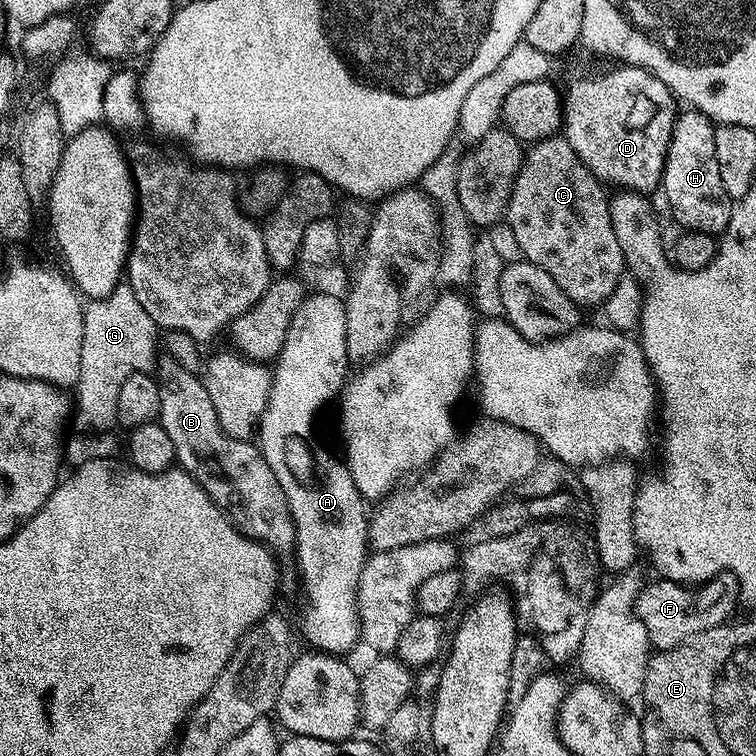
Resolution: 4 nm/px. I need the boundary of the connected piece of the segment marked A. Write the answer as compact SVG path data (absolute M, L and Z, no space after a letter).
M320 292L317 296L312 294L305 295L304 301L298 306L298 310L294 314L294 318L290 322L290 330L286 334L286 340L282 346L282 350L276 356L274 367L272 368L272 389L270 390L270 398L266 410L260 419L260 427L258 429L258 447L262 455L266 458L266 466L270 466L270 470L274 470L274 478L278 478L278 486L282 490L282 494L288 503L288 509L292 515L292 521L296 527L296 550L294 560L300 563L300 576L304 579L304 596L308 601L304 604L304 613L300 616L300 632L304 635L304 640L309 644L309 649L315 650L320 654L329 656L343 657L344 652L351 650L355 644L361 643L360 638L360 615L356 612L356 591L358 590L358 578L364 569L364 562L370 555L370 545L368 542L368 516L364 507L366 501L361 496L360 491L354 486L354 478L348 472L347 463L338 461L332 457L332 452L326 445L320 441L320 436L316 433L316 419L320 416L320 411L327 406L328 403L335 401L339 397L345 383L346 377L349 375L350 361L348 351L346 350L346 310L344 309L344 301L338 295L327 296L326 293Z

